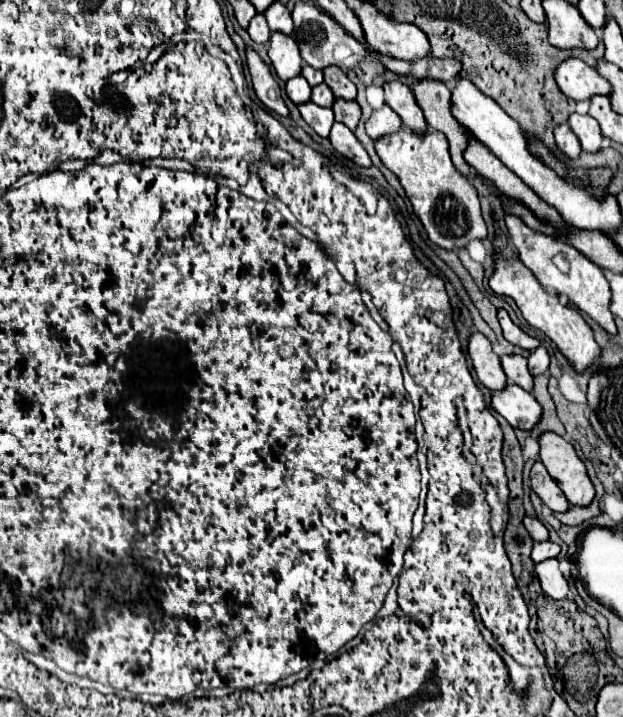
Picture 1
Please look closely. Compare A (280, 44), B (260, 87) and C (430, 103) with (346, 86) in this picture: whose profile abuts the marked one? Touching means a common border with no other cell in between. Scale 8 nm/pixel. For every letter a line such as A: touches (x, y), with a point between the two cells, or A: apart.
A: apart
B: apart
C: apart

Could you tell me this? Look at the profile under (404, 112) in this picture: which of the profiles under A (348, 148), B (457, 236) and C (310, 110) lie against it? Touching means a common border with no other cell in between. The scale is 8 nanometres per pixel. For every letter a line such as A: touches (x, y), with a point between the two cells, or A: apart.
A: apart
B: touches (414, 131)
C: apart

